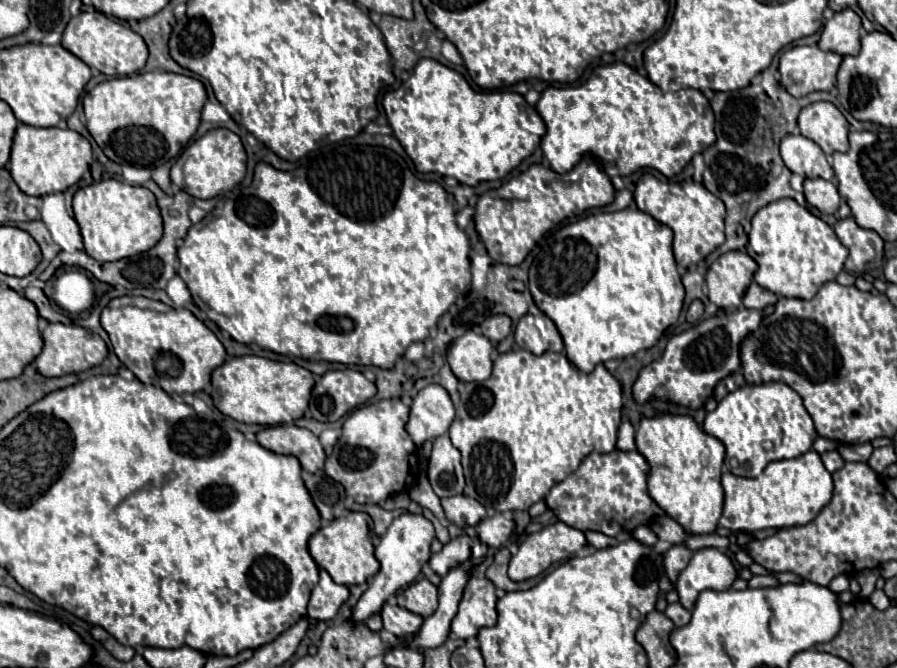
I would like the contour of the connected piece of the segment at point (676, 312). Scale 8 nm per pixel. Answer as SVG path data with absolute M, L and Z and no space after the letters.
M632 208L590 214L552 230L540 240L540 254L530 266L530 292L536 306L556 324L568 360L582 372L592 372L600 362L652 348L662 332L678 320L684 302L684 286L672 254L672 230Z

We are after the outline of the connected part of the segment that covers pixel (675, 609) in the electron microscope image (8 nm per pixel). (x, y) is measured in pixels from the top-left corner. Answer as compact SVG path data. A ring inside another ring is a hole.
M678 602L676 604L668 604L668 608L664 610L664 614L674 622L676 628L688 624L688 620L690 620L690 612L682 604L678 604Z

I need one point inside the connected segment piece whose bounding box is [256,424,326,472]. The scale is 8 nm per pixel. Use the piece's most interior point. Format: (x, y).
(299, 442)

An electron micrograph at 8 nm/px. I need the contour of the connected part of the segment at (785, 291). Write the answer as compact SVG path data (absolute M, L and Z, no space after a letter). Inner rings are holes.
M792 198L776 200L760 208L760 212L752 218L746 248L758 264L754 280L762 288L768 288L776 296L802 300L810 300L822 284L834 280L842 272L848 256L848 250L836 238L834 230L806 208L798 206Z

